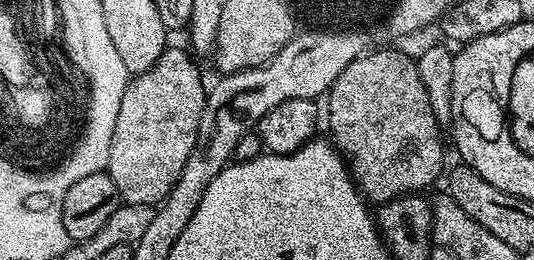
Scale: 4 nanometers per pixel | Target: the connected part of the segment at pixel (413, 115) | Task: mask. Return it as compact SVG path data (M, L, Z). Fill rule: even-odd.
M384 48L360 54L346 66L341 76L337 76L325 101L325 122L331 125L330 141L335 143L335 149L343 155L355 185L368 203L382 204L403 194L426 191L426 186L444 177L445 134L433 116L425 84L421 84L421 72L417 72L417 64L412 55Z

